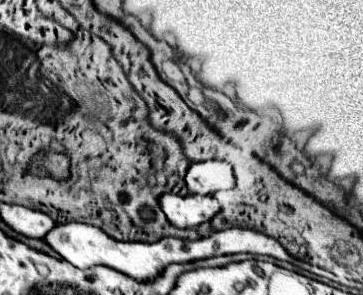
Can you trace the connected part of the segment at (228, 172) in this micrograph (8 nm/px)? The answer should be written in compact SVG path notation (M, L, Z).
M201 161L193 163L187 171L187 187L197 195L211 195L221 189L231 189L235 185L233 167L225 161Z

